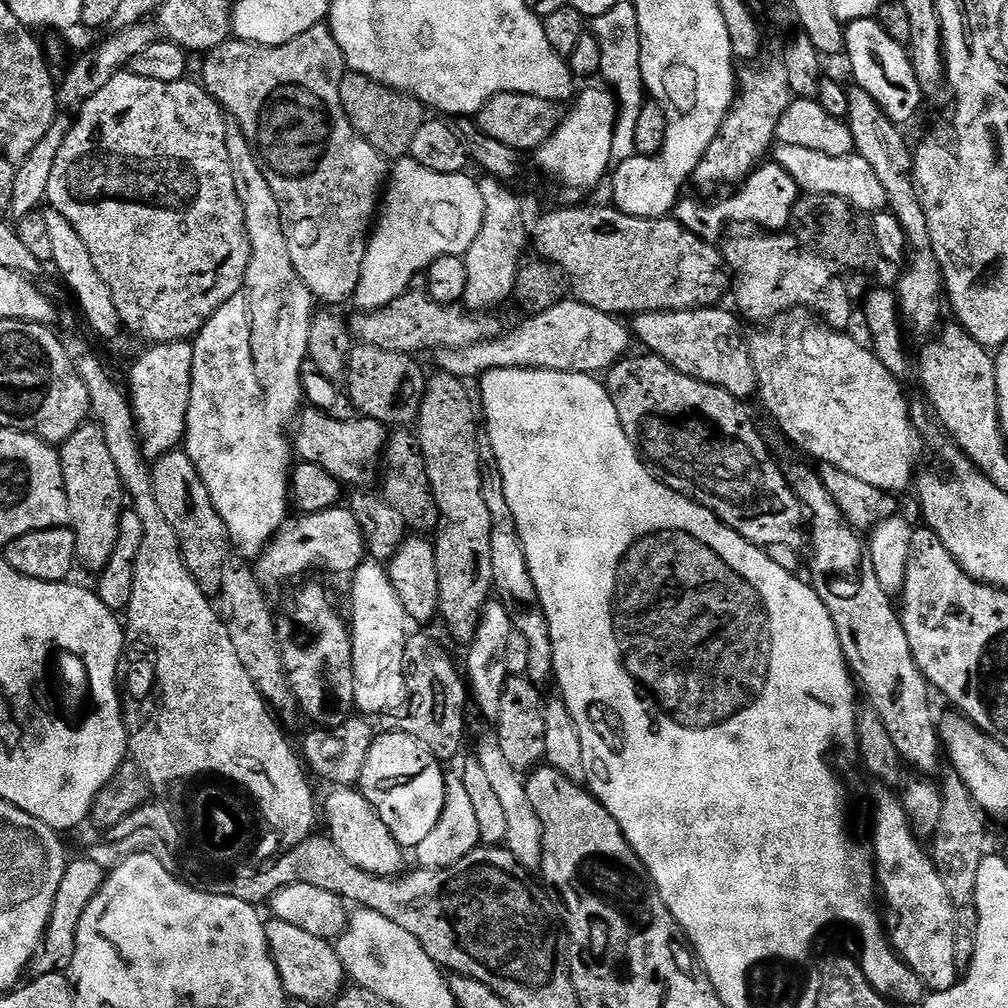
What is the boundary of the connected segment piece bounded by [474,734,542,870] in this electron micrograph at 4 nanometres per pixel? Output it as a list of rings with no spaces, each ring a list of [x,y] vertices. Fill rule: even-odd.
[[[488,734],[477,742],[474,757],[481,764],[483,772],[495,789],[498,803],[506,814],[503,847],[507,848],[510,854],[514,854],[514,858],[524,868],[539,869],[542,862],[542,822],[538,822],[538,814],[534,814],[534,806],[530,803],[530,794],[526,794],[521,773],[510,766],[510,762],[506,762],[506,758],[502,755],[502,746],[496,741],[495,735]]]

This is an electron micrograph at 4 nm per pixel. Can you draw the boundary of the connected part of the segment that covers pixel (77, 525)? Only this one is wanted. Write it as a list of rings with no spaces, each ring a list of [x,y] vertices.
[[[85,422],[59,445],[58,451],[70,510],[70,527],[76,536],[76,559],[81,569],[84,567],[88,572],[99,574],[110,562],[110,554],[114,554],[118,542],[120,514],[126,508],[124,484],[120,481],[118,466],[114,466],[114,458],[110,458],[99,424]]]

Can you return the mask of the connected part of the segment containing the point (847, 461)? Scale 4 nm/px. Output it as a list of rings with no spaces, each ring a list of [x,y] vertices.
[[[828,326],[820,327],[824,328],[804,328],[801,332],[796,333],[787,332],[784,328],[769,327],[767,330],[756,330],[753,336],[751,333],[748,340],[748,349],[750,350],[750,358],[754,362],[754,370],[756,371],[758,400],[764,403],[765,410],[776,419],[776,424],[784,431],[785,438],[790,443],[797,444],[806,455],[813,456],[816,460],[821,460],[819,462],[821,465],[842,470],[846,474],[851,474],[852,477],[858,478],[858,482],[866,482],[870,486],[874,486],[878,490],[889,494],[904,492],[907,488],[909,491],[914,484],[914,473],[912,474],[912,471],[916,468],[916,456],[920,456],[924,452],[924,440],[920,437],[919,430],[916,429],[919,427],[912,419],[910,400],[904,397],[904,392],[900,389],[901,381],[876,357],[871,347],[864,345],[863,348],[854,337],[847,336],[844,330],[833,330]]]

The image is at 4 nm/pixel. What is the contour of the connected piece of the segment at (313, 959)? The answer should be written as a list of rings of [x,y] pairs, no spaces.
[[[275,918],[265,923],[264,929],[272,961],[276,964],[285,993],[291,999],[320,1006],[324,1003],[327,1005],[340,995],[346,984],[346,973],[329,941],[314,938],[314,934],[306,934],[306,930],[298,930],[298,926],[290,926],[290,922]]]

